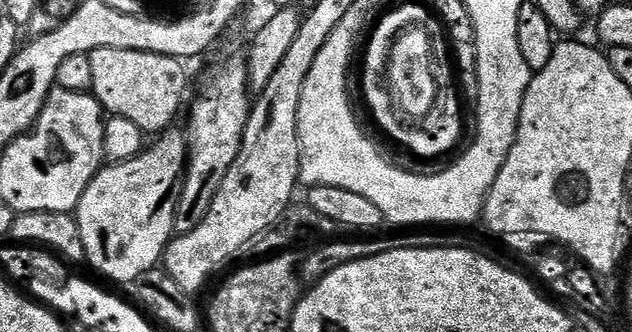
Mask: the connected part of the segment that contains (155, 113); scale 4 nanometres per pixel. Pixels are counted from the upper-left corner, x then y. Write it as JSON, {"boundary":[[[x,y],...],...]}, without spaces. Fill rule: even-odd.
{"boundary":[[[96,47],[90,52],[90,66],[94,72],[91,94],[109,116],[126,117],[126,121],[134,121],[145,133],[163,133],[175,124],[172,122],[184,103],[184,90],[188,87],[188,75],[181,60],[134,49]]]}

